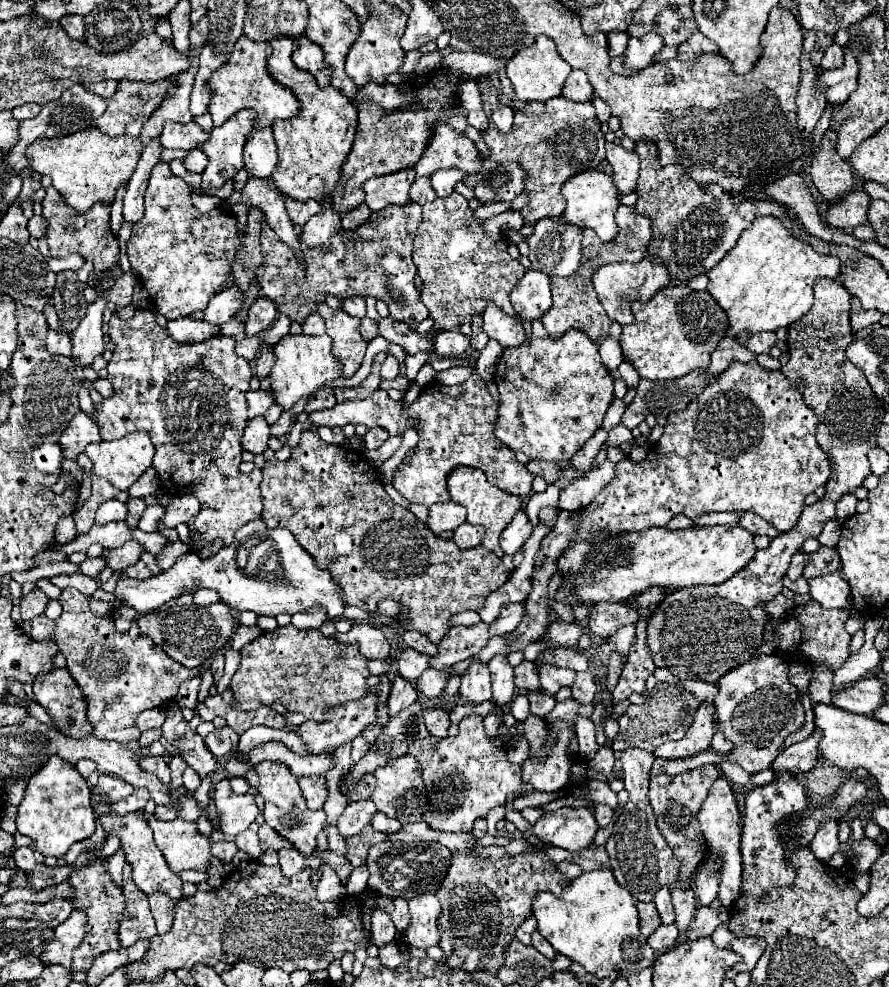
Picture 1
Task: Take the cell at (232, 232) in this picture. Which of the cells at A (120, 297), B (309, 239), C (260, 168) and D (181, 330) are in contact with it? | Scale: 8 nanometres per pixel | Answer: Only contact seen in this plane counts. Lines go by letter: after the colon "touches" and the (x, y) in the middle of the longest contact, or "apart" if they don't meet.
A: touches (135, 275)
B: apart
C: apart
D: touches (178, 317)

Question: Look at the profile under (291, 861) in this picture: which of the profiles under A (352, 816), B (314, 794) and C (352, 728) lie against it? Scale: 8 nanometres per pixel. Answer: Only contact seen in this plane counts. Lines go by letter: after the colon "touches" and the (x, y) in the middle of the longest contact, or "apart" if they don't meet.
A: apart
B: apart
C: apart

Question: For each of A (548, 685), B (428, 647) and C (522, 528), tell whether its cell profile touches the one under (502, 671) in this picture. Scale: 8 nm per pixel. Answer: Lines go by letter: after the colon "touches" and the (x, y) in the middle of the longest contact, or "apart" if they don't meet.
A: apart
B: apart
C: apart

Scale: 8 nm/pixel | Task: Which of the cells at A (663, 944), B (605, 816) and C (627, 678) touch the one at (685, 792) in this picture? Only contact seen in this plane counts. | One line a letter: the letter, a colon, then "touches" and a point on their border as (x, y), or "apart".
A: apart
B: apart
C: apart

